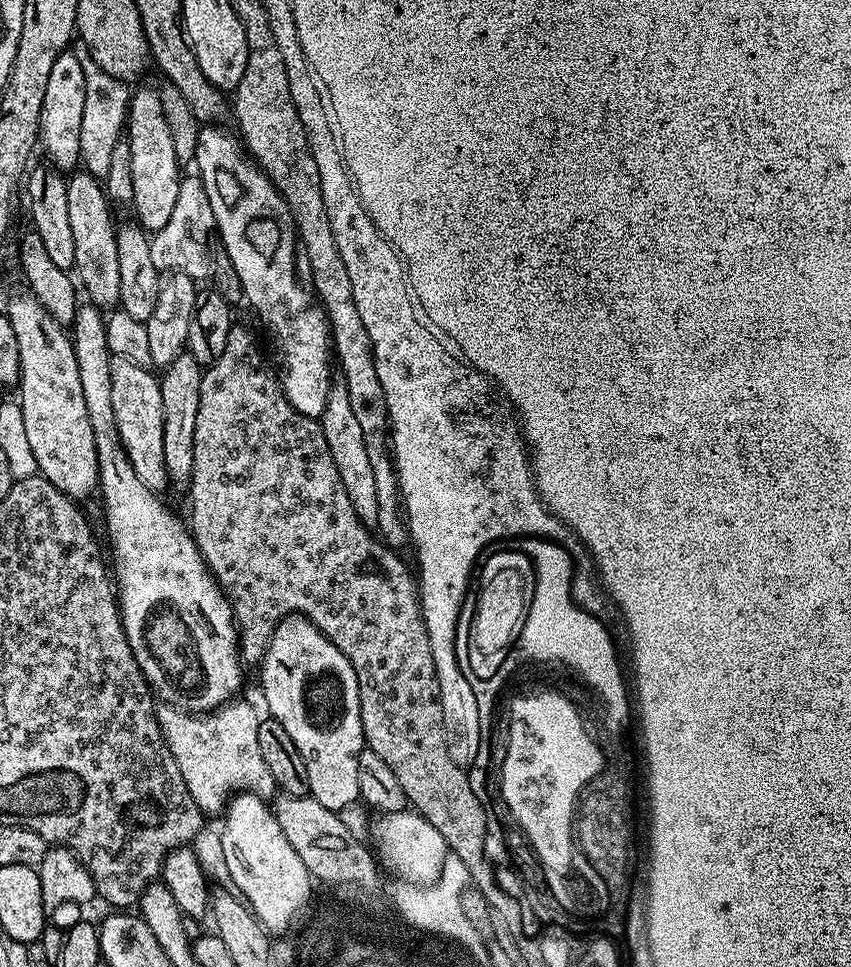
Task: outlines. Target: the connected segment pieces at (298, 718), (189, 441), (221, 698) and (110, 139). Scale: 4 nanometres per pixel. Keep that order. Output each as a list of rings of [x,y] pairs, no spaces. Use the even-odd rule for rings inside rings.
[[[289,614],[277,624],[274,634],[268,643],[268,649],[264,655],[264,659],[258,665],[260,671],[260,688],[264,691],[264,700],[268,703],[267,715],[271,719],[281,724],[283,730],[289,735],[290,742],[296,747],[298,754],[301,755],[302,762],[306,766],[306,776],[309,779],[308,791],[311,796],[318,802],[322,802],[322,806],[326,806],[326,810],[339,814],[346,806],[357,803],[361,799],[360,786],[358,784],[358,758],[361,751],[366,748],[364,742],[364,731],[362,730],[362,714],[360,713],[360,703],[358,702],[358,678],[354,674],[354,666],[350,666],[350,662],[346,658],[346,654],[342,654],[342,650],[338,650],[338,646],[334,646],[334,642],[330,642],[330,638],[315,628],[315,626],[304,619],[299,614]]]
[[[189,350],[178,354],[159,377],[162,390],[162,446],[166,453],[168,483],[174,489],[187,489],[194,470],[194,426],[198,423],[198,394],[202,390],[204,368]]]
[[[91,302],[81,303],[76,309],[76,317],[72,319],[70,335],[74,358],[78,362],[78,378],[82,381],[82,398],[86,398],[86,414],[90,414],[94,446],[98,450],[98,492],[99,495],[104,495],[104,512],[108,515],[108,540],[112,543],[112,556],[116,559],[114,576],[118,581],[120,621],[130,642],[130,650],[145,680],[148,681],[149,689],[163,703],[183,708],[185,712],[213,712],[215,708],[220,708],[239,693],[236,691],[240,688],[240,679],[244,676],[243,670],[245,671],[242,667],[236,620],[232,617],[232,605],[212,577],[209,568],[202,566],[204,559],[198,550],[196,539],[192,537],[189,525],[185,521],[183,524],[160,501],[161,497],[157,493],[142,486],[141,479],[138,478],[138,474],[134,474],[130,466],[130,458],[122,446],[118,426],[114,422],[114,402],[110,398],[110,362],[113,354],[107,346],[105,321],[105,313],[99,307]],[[168,598],[178,602],[186,622],[192,626],[196,634],[202,634],[196,638],[198,642],[168,642]]]
[[[77,51],[76,57],[78,62],[82,62],[82,72],[86,74],[86,86],[89,88],[86,94],[86,110],[82,110],[80,154],[86,171],[99,177],[110,168],[114,146],[125,135],[130,92],[129,89],[124,89],[127,88],[125,81],[115,80],[113,76],[106,74],[106,70],[102,70],[86,51]]]

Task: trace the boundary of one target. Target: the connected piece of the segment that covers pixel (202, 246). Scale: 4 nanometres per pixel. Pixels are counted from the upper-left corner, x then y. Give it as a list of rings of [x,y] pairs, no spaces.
[[[185,175],[179,184],[178,198],[175,199],[174,210],[171,211],[171,217],[166,218],[166,226],[163,226],[157,232],[151,233],[150,239],[146,244],[146,254],[154,262],[154,266],[161,273],[181,272],[186,274],[191,280],[203,282],[212,272],[212,252],[208,247],[214,244],[214,233],[216,232],[216,219],[214,218],[214,209],[210,207],[210,198],[207,196],[205,184],[200,180],[199,175]]]

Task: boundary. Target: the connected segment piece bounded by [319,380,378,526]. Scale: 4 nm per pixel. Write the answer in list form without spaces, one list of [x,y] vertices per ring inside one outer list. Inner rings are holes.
[[[342,380],[335,381],[327,398],[326,409],[319,417],[320,428],[326,437],[334,466],[338,469],[339,480],[354,505],[355,513],[362,523],[374,526],[378,518],[378,496],[375,493],[374,472],[370,468],[370,458],[367,457],[365,435],[362,426],[350,407],[349,395]]]

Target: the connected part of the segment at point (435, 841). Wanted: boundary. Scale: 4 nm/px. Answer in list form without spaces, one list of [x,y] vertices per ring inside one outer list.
[[[407,808],[402,811],[386,814],[381,813],[373,821],[370,834],[372,839],[376,844],[375,851],[381,860],[394,872],[398,873],[400,880],[408,884],[416,884],[420,887],[425,887],[434,883],[438,877],[441,876],[442,866],[445,864],[448,859],[448,846],[445,842],[445,839],[442,838],[442,834],[439,833],[434,826],[430,825],[430,822],[427,822],[426,819],[422,818],[419,812]]]

